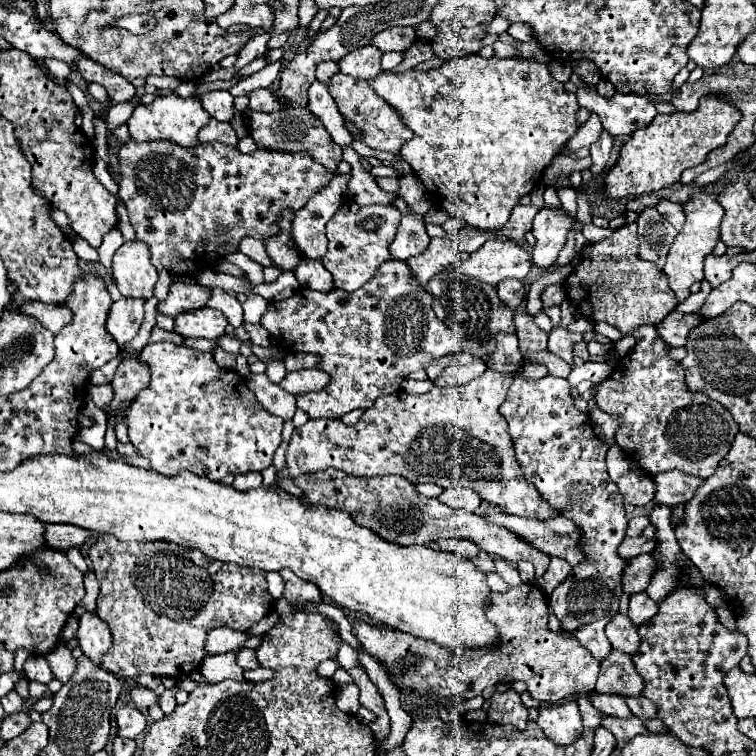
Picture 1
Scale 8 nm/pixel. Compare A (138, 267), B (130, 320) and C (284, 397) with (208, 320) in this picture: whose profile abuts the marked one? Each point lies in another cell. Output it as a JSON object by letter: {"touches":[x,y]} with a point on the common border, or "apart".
{"A":"apart","B":"apart","C":"apart"}

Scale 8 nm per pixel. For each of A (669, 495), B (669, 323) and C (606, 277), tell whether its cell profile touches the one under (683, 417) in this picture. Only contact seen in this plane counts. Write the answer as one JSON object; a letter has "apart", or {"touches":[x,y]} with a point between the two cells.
{"A":{"touches":[680,472]},"B":{"touches":[660,337]},"C":{"touches":[642,324]}}

